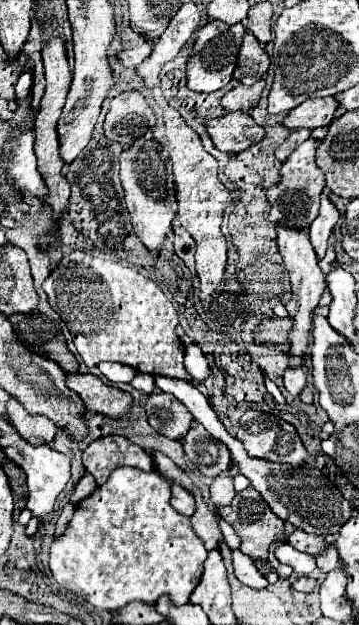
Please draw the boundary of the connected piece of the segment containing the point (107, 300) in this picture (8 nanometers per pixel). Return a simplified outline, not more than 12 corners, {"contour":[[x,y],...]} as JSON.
{"contour":[[71,252],[43,282],[91,368],[191,382],[163,290]]}

